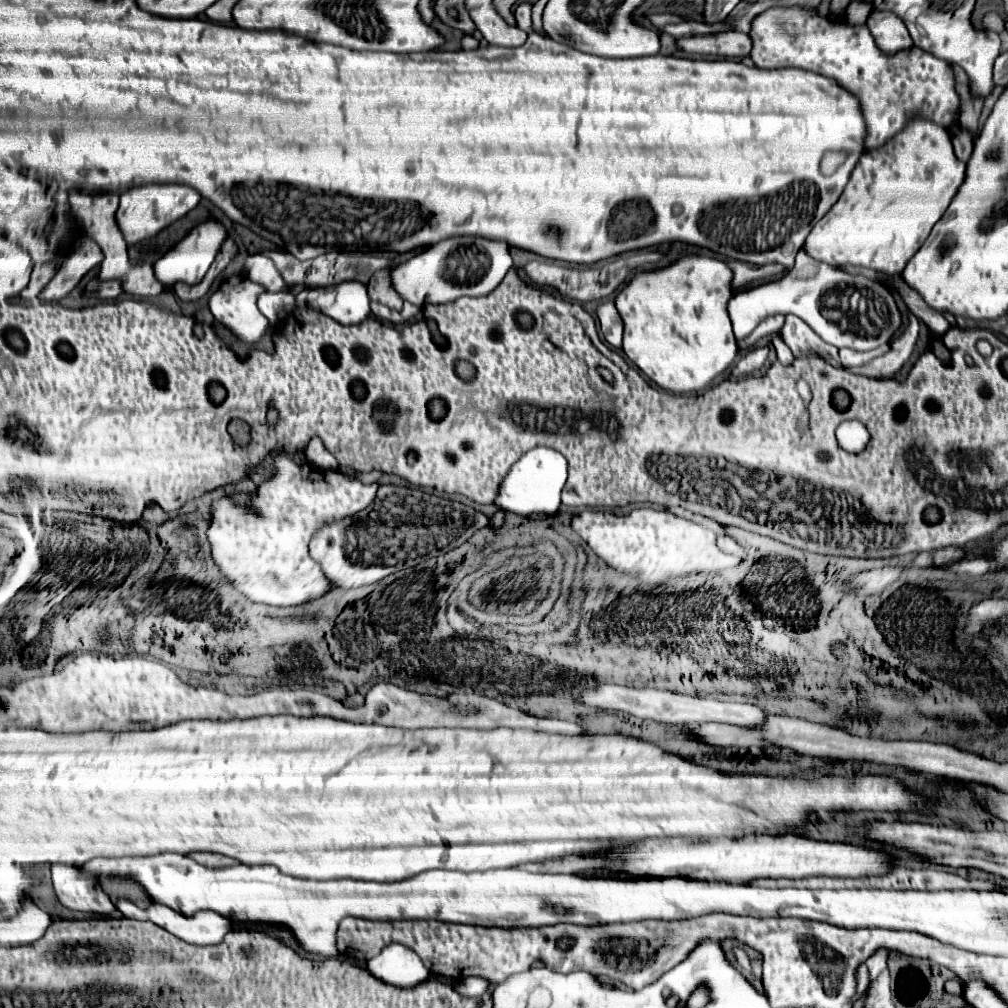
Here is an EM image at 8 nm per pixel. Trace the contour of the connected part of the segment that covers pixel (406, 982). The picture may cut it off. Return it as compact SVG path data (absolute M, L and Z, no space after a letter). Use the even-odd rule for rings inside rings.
M398 943L384 947L377 957L367 962L367 968L382 982L398 988L416 986L430 974L413 950Z

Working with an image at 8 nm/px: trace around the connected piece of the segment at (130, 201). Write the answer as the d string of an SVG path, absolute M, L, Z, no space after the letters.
M144 184L138 188L130 188L120 194L120 208L116 212L118 228L124 234L128 244L136 244L140 240L156 236L162 228L182 218L200 202L200 194L184 184Z

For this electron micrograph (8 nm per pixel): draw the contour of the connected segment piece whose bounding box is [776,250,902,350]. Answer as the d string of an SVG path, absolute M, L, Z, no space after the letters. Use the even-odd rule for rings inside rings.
M802 250L796 256L796 266L776 282L790 282L790 312L800 316L824 342L836 348L872 350L892 340L902 326L902 314L896 306L892 292L878 280L866 276L852 276L830 264L810 260ZM842 300L846 306L842 306ZM848 300L858 300L858 312Z

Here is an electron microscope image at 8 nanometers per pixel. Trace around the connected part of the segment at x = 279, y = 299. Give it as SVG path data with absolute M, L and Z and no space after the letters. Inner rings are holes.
M262 292L258 298L258 308L264 316L272 322L280 322L294 310L294 296L292 294L268 294Z

